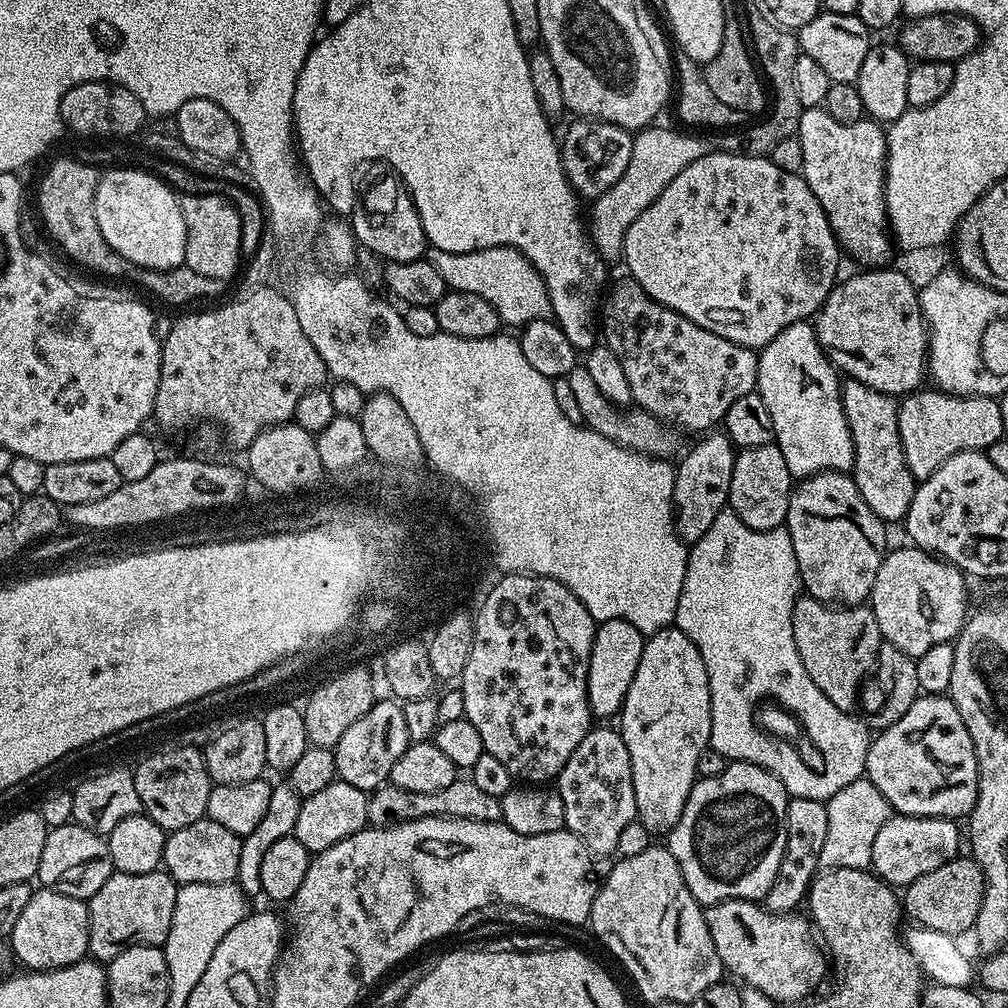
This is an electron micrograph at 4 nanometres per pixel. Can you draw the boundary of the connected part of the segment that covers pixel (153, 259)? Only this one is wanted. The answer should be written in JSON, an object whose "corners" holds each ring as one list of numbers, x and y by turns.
{"corners":[[117,166,101,175,94,194,94,214,98,218,98,230,102,230,102,238,106,238,106,242,114,246,114,250,118,250,122,258,138,266,159,272,181,267,186,260,186,222,177,193,151,171,139,172,132,167]]}

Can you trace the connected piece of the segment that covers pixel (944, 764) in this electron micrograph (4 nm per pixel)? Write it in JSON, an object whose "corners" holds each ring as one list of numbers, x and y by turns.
{"corners":[[921,694,889,728,875,733,864,767,866,777,882,792,893,813,938,816,941,820,967,817,978,798,978,762,974,742,958,706,944,694]]}

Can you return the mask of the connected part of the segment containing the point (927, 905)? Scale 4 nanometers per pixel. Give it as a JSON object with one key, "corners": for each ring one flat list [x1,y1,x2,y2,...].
{"corners":[[957,858,938,866,938,870,930,870,930,874,922,874,922,878,914,878,914,882,906,885,902,892,902,908,909,921,930,930,942,930,942,934,956,938,975,925,978,906,982,906,983,889,980,867,971,858]]}

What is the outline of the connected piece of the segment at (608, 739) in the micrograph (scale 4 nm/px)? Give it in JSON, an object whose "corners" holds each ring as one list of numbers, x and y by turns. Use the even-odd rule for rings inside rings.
{"corners":[[593,728,567,759,556,779,564,804,565,827,588,847,593,857,612,856,618,837,636,817,633,772,625,740,617,729]]}

